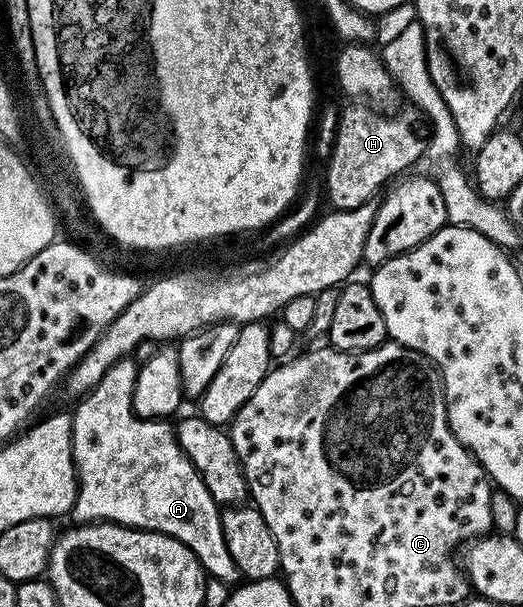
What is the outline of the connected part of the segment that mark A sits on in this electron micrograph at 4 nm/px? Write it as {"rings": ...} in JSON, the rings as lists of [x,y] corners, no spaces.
{"rings":[[[132,358],[121,359],[84,395],[80,396],[73,417],[73,465],[77,469],[77,501],[71,512],[78,524],[118,523],[121,527],[137,527],[140,531],[158,531],[178,539],[201,562],[209,579],[236,584],[242,578],[241,570],[231,561],[221,528],[219,504],[211,497],[201,475],[191,465],[177,440],[176,430],[159,419],[141,419],[133,408],[135,377],[138,364]]]}

